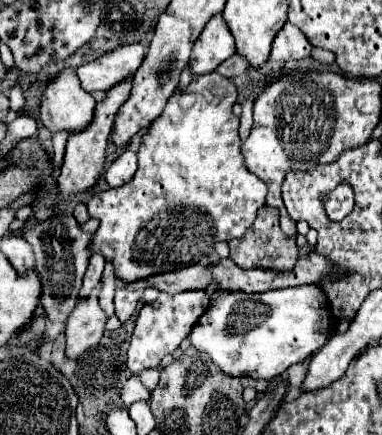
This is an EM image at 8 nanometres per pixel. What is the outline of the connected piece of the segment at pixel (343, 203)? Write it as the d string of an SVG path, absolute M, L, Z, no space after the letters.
M339 185L330 191L324 199L324 208L331 221L341 221L353 209L353 189L349 185Z

